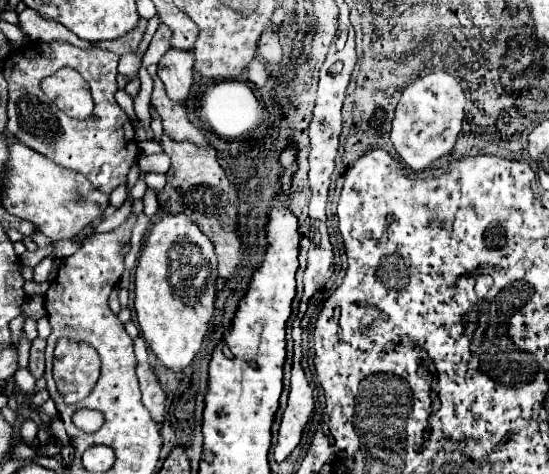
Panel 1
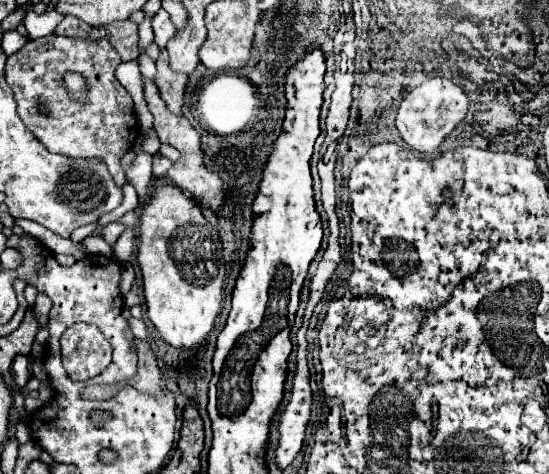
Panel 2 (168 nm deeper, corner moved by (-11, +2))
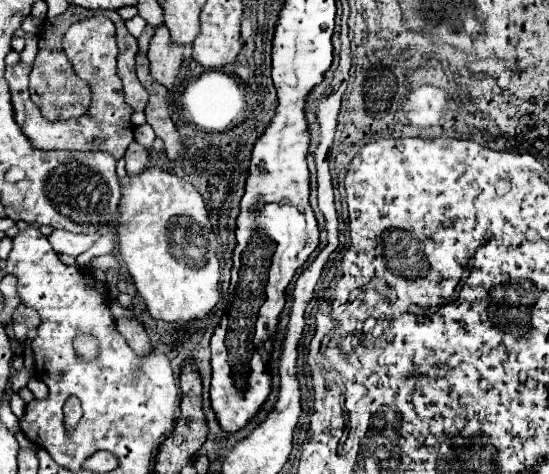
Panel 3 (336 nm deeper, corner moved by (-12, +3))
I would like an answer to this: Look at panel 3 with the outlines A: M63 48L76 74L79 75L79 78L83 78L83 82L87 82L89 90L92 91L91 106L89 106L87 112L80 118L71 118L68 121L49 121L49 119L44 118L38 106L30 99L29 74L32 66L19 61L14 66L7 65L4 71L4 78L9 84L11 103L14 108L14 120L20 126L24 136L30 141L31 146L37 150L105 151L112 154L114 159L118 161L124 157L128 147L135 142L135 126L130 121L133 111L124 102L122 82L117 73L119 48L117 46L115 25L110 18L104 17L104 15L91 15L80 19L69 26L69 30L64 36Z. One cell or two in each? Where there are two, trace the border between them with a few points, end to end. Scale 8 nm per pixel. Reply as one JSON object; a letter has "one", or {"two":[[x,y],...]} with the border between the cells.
{"A":"one"}

